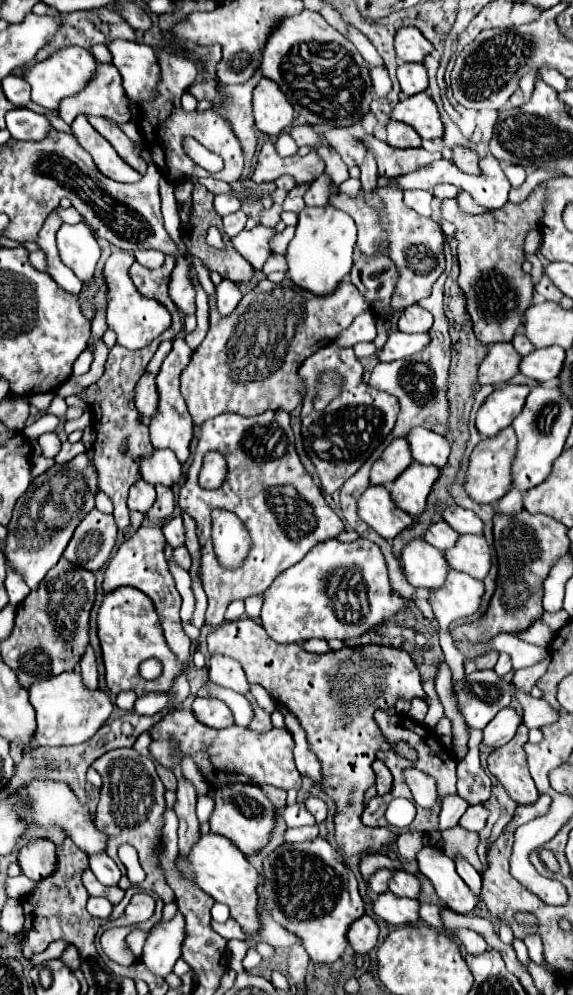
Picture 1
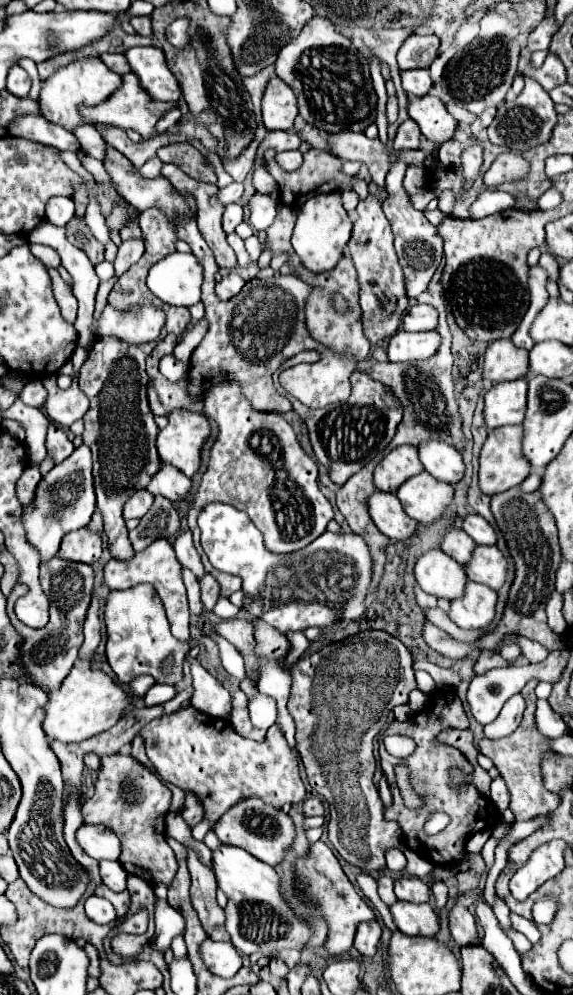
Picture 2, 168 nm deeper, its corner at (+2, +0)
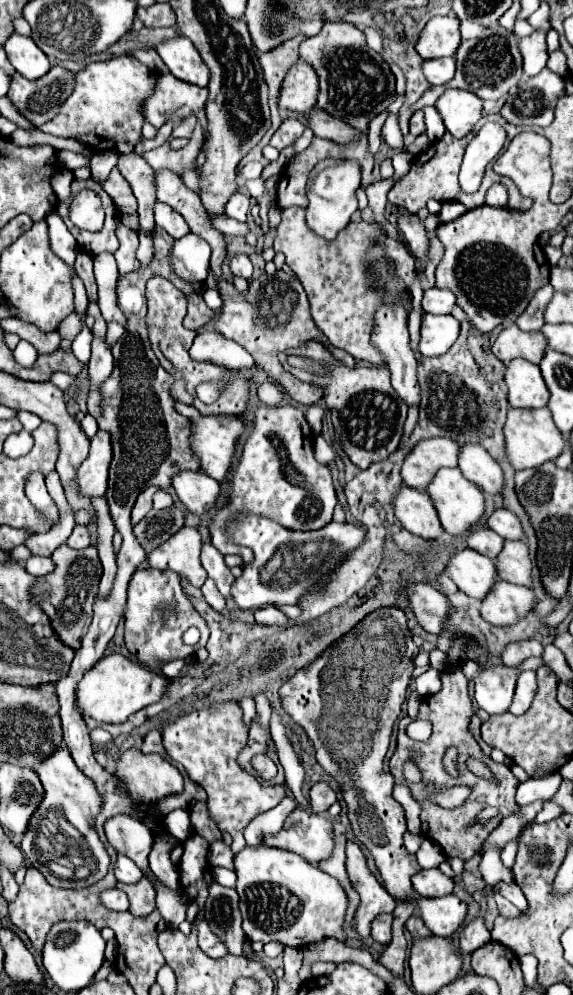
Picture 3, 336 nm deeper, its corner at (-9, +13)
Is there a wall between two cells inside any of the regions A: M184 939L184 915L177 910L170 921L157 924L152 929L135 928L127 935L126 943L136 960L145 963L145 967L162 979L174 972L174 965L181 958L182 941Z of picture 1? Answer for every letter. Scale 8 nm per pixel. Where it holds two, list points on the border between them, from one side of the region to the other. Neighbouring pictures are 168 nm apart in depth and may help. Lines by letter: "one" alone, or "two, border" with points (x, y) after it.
A: two, border (152, 929), (143, 945), (140, 959)

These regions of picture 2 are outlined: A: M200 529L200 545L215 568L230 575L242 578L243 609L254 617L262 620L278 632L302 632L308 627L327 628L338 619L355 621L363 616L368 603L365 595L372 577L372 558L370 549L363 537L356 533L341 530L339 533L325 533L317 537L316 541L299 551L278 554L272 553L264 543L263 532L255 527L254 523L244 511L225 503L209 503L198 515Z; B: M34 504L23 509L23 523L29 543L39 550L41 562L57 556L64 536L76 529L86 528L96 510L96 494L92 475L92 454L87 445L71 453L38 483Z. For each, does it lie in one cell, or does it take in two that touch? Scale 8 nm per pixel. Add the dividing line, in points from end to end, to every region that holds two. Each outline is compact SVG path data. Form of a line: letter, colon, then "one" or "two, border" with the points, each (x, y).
A: one
B: one

